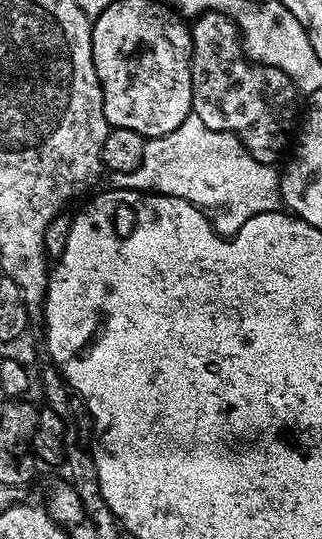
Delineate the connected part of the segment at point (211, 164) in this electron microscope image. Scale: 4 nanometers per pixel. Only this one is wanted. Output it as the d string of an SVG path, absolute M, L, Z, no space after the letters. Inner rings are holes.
M192 114L175 130L171 130L171 134L146 139L143 162L139 162L139 166L130 172L112 173L111 180L113 188L132 188L135 192L183 198L202 210L208 210L214 230L226 238L232 238L244 226L247 218L255 218L264 212L276 212L282 207L278 169L271 164L259 163L241 145L236 134L211 130Z

